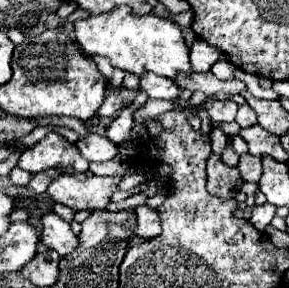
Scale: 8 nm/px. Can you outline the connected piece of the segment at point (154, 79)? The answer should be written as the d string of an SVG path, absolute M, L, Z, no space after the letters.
M152 72L140 78L140 90L144 90L150 98L168 98L168 100L176 100L182 92L182 88L178 88L174 80L156 76Z

